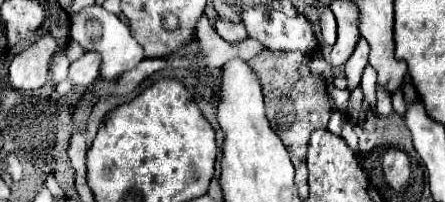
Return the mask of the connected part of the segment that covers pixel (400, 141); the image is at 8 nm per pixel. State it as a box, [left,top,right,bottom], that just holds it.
[355,113,417,157]

